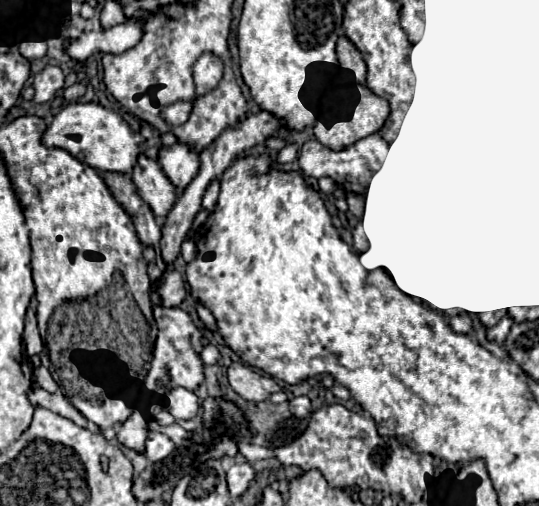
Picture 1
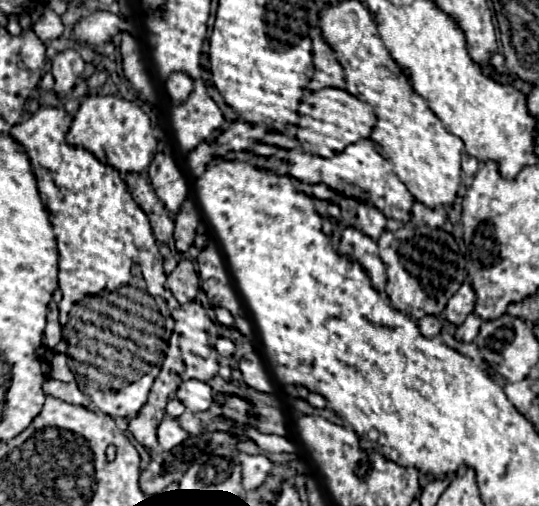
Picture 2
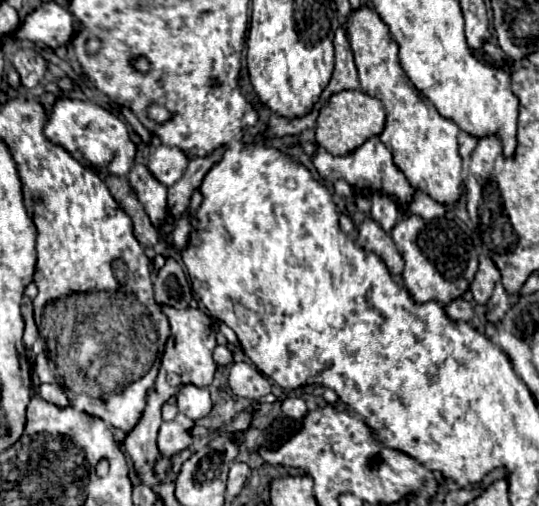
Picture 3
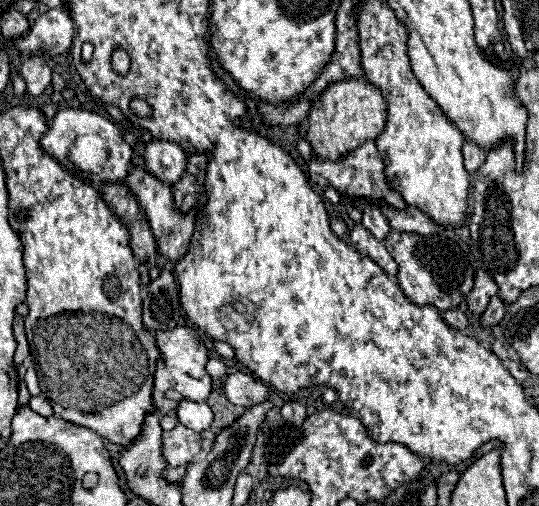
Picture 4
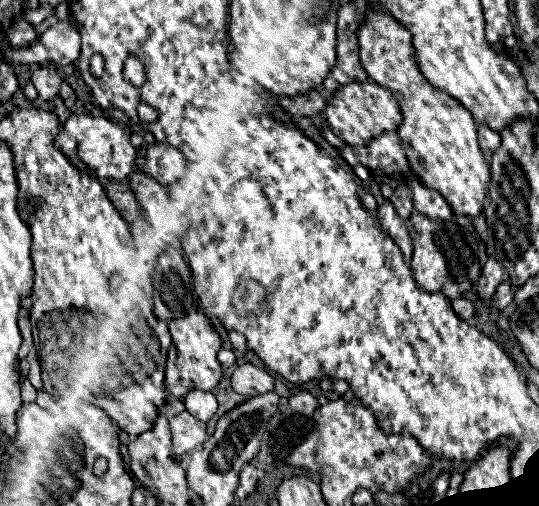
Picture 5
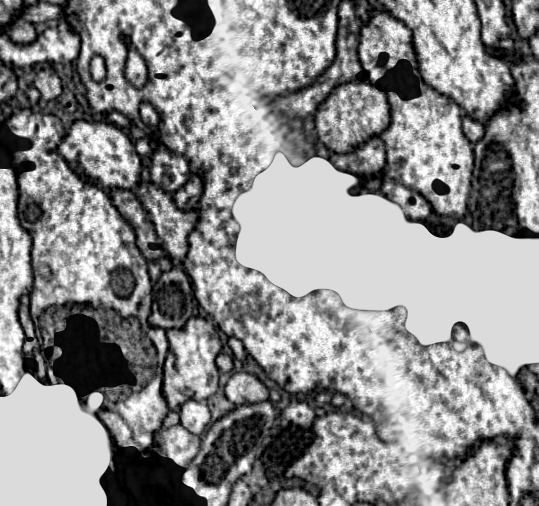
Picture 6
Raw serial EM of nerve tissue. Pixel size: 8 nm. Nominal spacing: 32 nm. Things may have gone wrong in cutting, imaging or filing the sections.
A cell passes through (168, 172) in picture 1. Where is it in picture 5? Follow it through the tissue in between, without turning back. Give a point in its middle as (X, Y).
(164, 163)

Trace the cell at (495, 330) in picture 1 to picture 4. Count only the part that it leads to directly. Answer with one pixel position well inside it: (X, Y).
(497, 309)

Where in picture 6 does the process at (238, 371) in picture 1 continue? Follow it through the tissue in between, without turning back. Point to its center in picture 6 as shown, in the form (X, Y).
(242, 388)

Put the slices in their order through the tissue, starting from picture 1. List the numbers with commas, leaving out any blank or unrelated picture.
1, 2, 3, 4, 5, 6

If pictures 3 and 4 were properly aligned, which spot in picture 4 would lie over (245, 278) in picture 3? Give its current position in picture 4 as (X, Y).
(238, 284)

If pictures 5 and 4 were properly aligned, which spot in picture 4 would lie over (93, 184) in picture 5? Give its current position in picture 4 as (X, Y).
(87, 191)

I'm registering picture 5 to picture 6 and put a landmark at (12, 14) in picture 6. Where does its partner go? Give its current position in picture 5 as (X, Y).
(11, 14)

